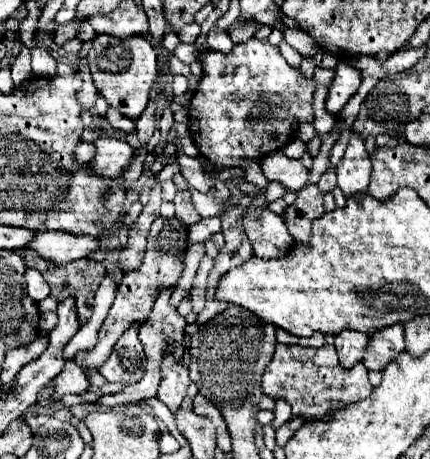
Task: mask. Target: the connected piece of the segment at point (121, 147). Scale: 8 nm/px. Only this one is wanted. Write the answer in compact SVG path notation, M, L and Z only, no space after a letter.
M114 137L96 139L96 155L90 161L92 169L104 177L120 179L124 177L124 169L132 163L136 151L126 141Z

